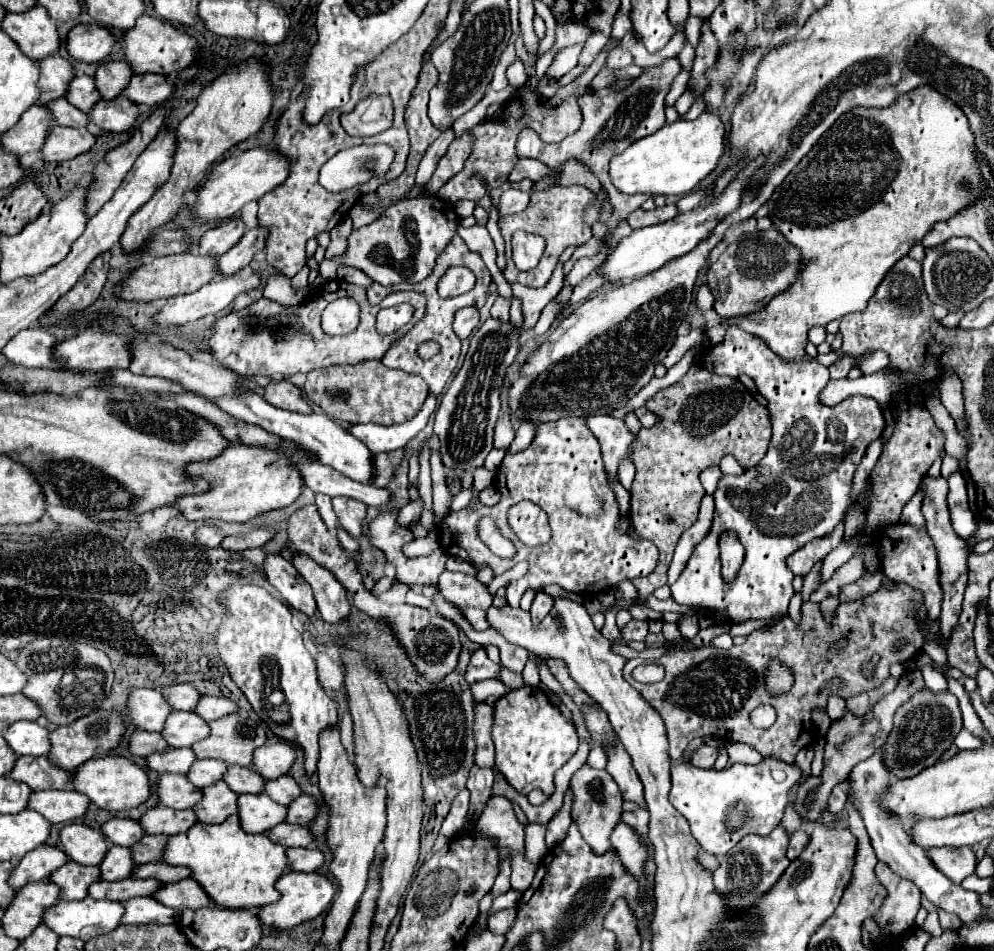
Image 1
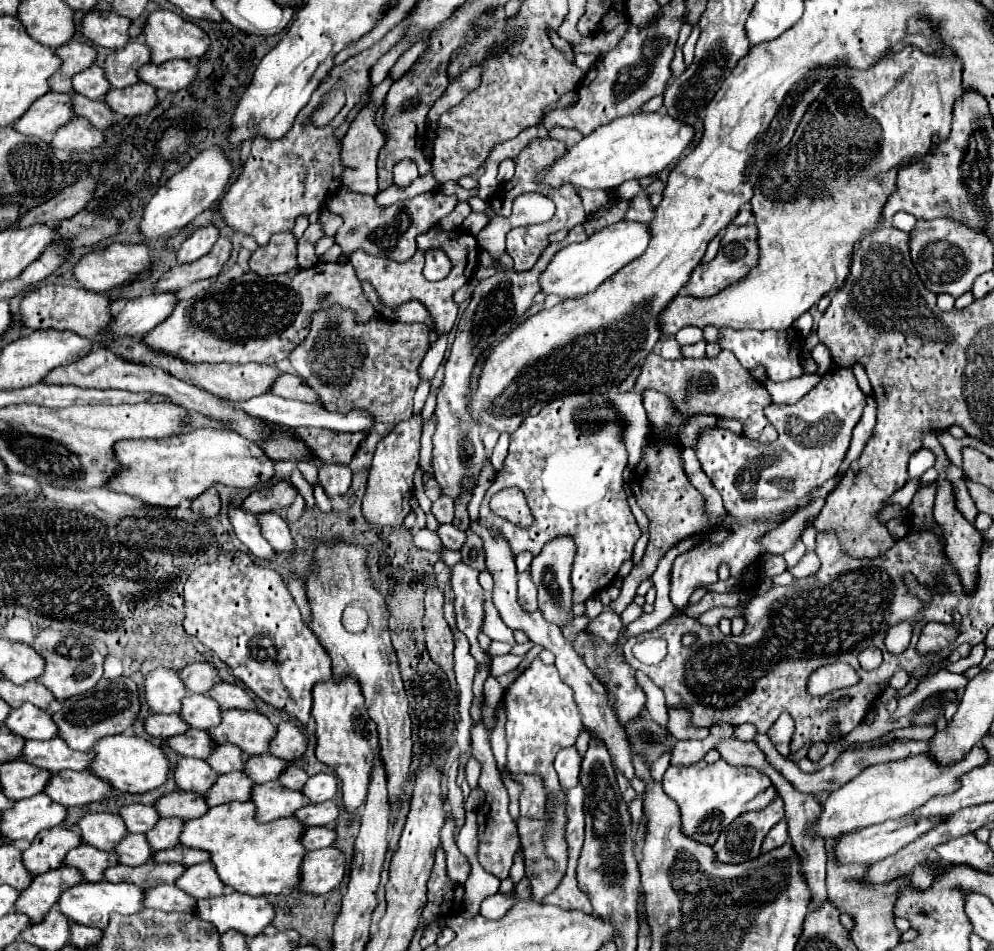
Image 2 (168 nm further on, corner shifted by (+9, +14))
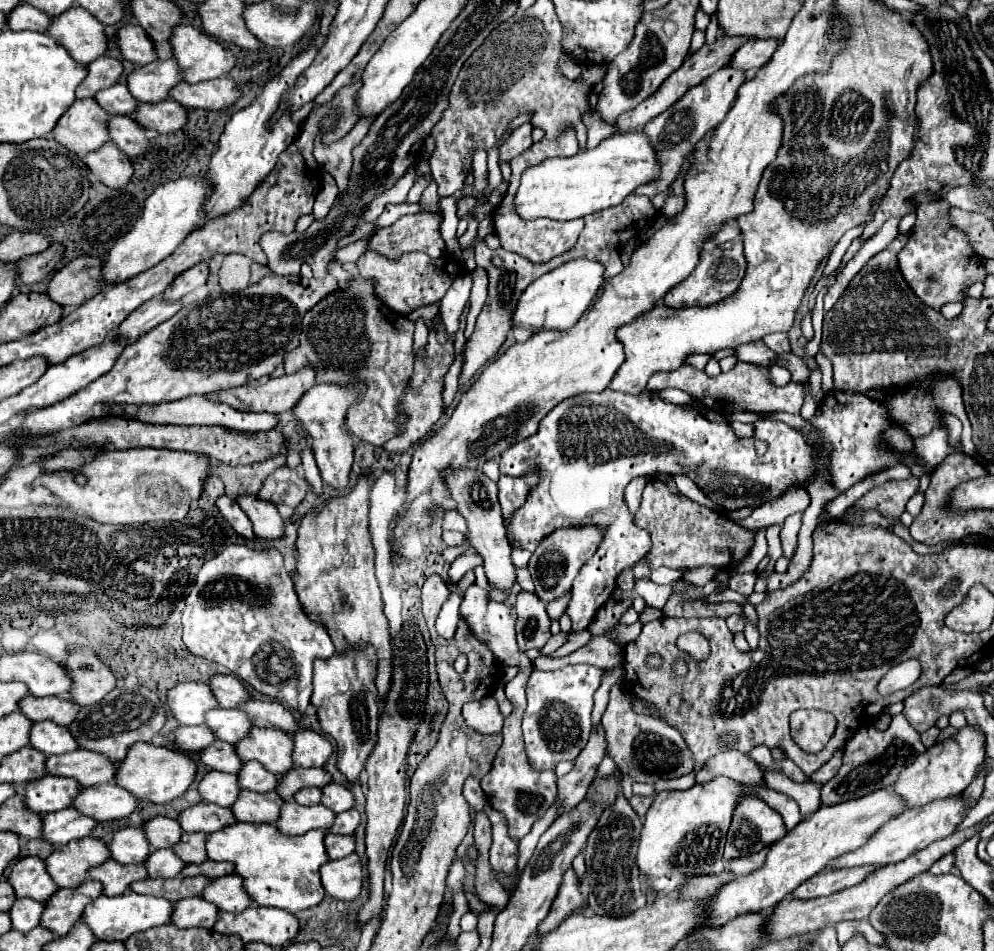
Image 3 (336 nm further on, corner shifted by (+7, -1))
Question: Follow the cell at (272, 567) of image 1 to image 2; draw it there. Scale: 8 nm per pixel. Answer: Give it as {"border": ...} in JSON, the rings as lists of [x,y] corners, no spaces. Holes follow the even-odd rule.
{"border":[[[231,505],[229,507],[229,521],[233,525],[233,531],[235,535],[241,539],[241,543],[261,561],[269,561],[273,557],[273,549],[271,545],[263,539],[261,535],[261,529],[259,529],[259,523],[257,523],[257,517],[253,513],[247,513],[245,509],[241,507],[235,507]]]}

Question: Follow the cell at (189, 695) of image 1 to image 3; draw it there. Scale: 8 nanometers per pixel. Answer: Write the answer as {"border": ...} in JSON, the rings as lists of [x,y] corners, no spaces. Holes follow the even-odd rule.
{"border":[[[215,674],[209,678],[209,688],[221,708],[237,708],[241,702],[249,700],[243,684],[231,674]]]}

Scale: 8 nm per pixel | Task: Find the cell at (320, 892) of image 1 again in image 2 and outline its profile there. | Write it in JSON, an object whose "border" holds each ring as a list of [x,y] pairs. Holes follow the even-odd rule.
{"border":[[[337,847],[309,851],[303,861],[303,877],[299,889],[313,895],[325,895],[339,887],[345,877],[345,867],[345,853]]]}

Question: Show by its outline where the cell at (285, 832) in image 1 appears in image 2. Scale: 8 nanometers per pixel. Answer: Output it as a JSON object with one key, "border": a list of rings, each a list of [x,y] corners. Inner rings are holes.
{"border":[[[323,801],[323,803],[315,803],[315,805],[307,805],[303,809],[299,809],[295,813],[295,817],[299,821],[303,821],[307,827],[313,825],[329,825],[337,819],[339,815],[339,807],[335,801]]]}

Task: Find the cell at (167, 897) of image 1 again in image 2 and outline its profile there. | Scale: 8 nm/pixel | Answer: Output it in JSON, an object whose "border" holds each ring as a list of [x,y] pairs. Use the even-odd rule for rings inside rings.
{"border":[[[211,861],[187,867],[187,871],[179,877],[177,887],[193,895],[195,899],[219,897],[225,893],[225,885],[223,881],[219,881],[219,875],[215,873],[215,867],[211,865]]]}

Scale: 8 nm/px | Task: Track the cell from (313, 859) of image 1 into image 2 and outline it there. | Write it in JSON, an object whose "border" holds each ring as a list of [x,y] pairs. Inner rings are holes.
{"border":[[[307,827],[307,833],[303,833],[303,845],[307,851],[313,849],[323,849],[323,847],[331,847],[335,841],[335,831],[329,827]]]}

